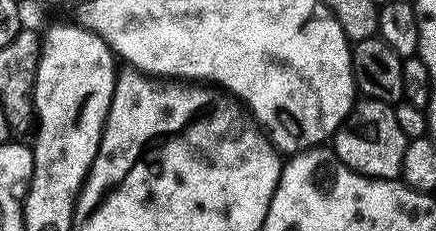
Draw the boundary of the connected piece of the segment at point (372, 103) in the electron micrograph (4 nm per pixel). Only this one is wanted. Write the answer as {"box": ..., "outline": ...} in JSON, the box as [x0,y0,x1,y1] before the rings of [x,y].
{"box":[333,98,409,180],"outline":[[[360,98],[351,108],[351,114],[333,136],[333,154],[351,171],[369,179],[398,180],[403,170],[403,158],[409,140],[397,125],[395,107],[385,101]]]}

